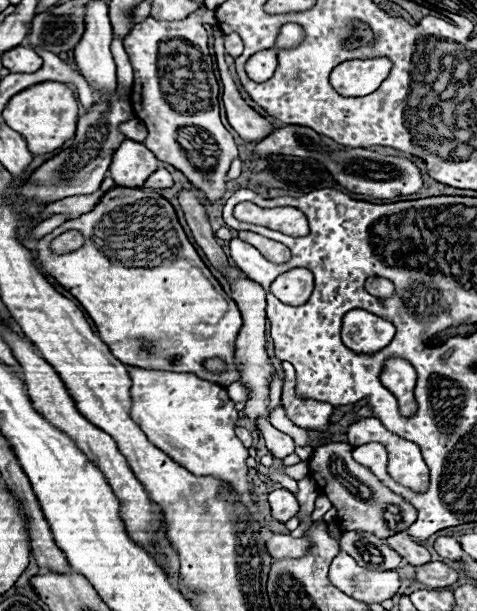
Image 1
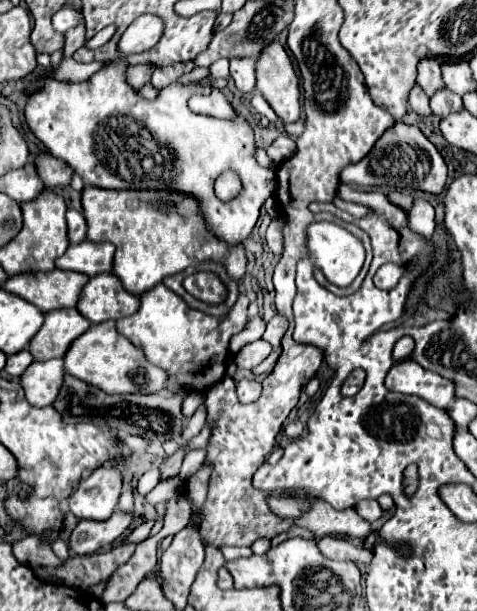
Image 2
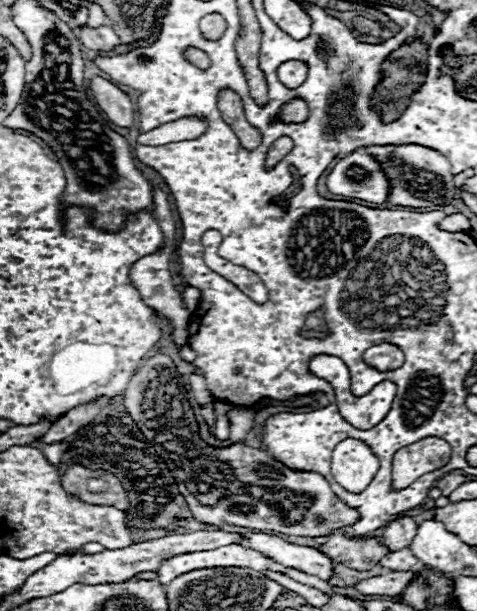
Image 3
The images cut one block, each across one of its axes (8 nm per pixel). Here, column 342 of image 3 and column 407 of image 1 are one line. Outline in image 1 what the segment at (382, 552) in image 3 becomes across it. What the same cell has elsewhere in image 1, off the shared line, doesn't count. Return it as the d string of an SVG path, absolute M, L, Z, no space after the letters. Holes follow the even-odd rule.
M398 532L398 534L390 536L390 538L386 538L384 542L392 550L396 550L404 558L404 562L410 564L410 566L422 566L422 564L428 562L428 550L424 546L416 544L406 532Z

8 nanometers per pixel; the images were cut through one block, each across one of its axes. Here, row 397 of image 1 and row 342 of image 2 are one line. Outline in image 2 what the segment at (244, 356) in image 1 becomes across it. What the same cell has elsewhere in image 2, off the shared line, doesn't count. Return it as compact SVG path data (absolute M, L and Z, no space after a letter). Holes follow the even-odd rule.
M256 340L256 342L250 342L246 344L236 356L234 356L234 362L238 368L254 368L258 366L262 360L266 360L272 352L272 346L266 342L266 340Z

